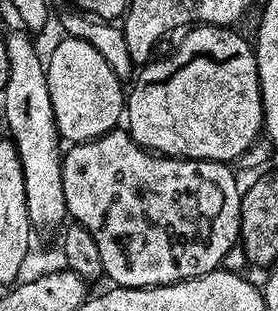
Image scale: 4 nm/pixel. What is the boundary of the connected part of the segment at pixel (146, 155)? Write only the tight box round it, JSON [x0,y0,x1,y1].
[61,129,242,287]

